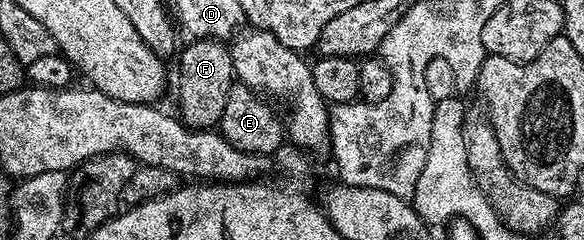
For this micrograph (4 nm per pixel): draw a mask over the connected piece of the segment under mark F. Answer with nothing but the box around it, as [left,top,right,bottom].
[177,38,236,129]

